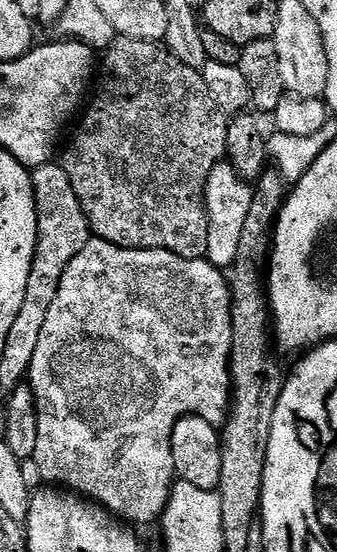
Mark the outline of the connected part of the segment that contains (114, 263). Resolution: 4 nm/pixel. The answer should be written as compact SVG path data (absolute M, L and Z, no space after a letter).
M92 237L91 241L85 244L85 248L81 248L81 252L73 256L73 260L65 268L65 276L61 276L57 296L53 296L49 316L45 316L41 340L37 340L29 371L29 385L35 391L39 417L34 459L40 468L43 482L70 488L74 493L99 503L103 509L111 511L116 518L127 524L151 522L154 518L155 521L162 519L167 509L167 501L171 498L171 488L177 481L171 447L173 428L182 418L192 416L203 418L217 428L222 427L227 420L233 397L229 365L232 340L229 278L222 269L207 261L206 257L182 259L181 256L164 250L130 250L117 244L109 244L104 238Z

